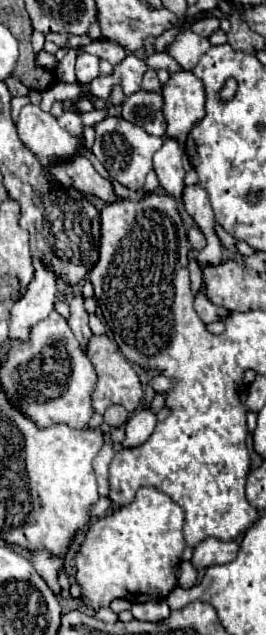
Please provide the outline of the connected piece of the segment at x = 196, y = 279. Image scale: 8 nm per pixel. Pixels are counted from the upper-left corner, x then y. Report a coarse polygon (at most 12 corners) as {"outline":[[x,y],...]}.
{"outline":[[190,260],[190,284],[192,294],[202,290],[202,274],[200,266]]}

